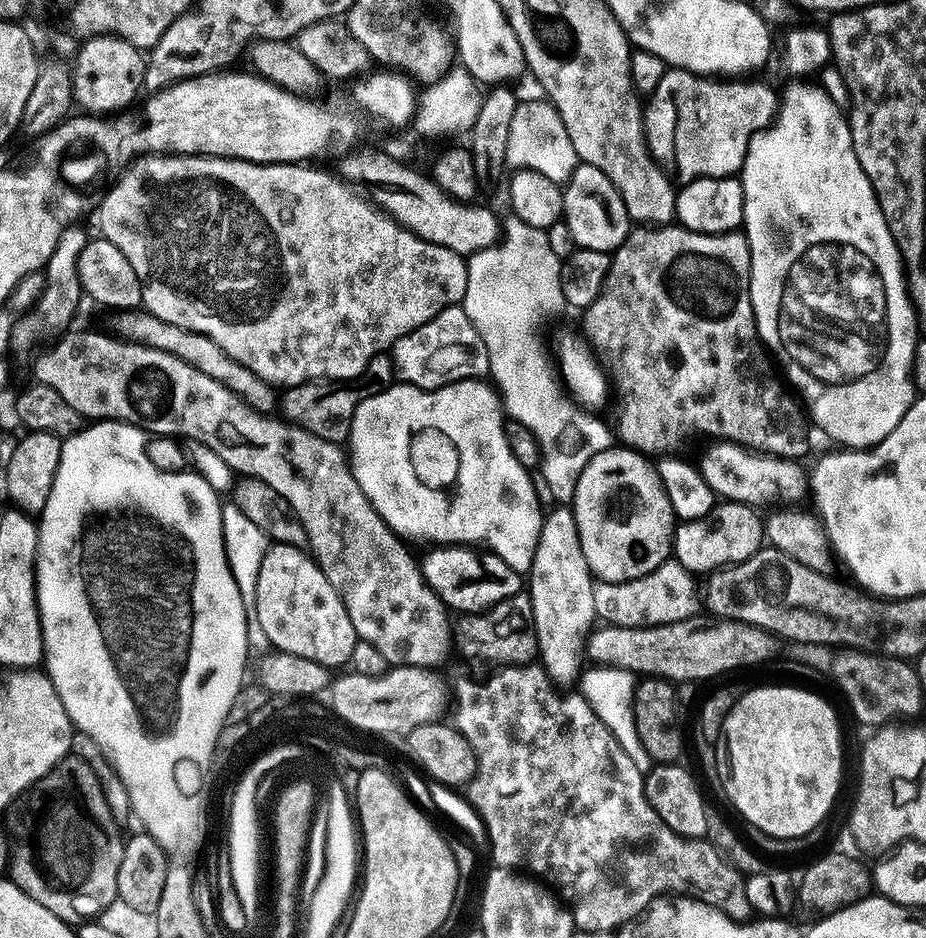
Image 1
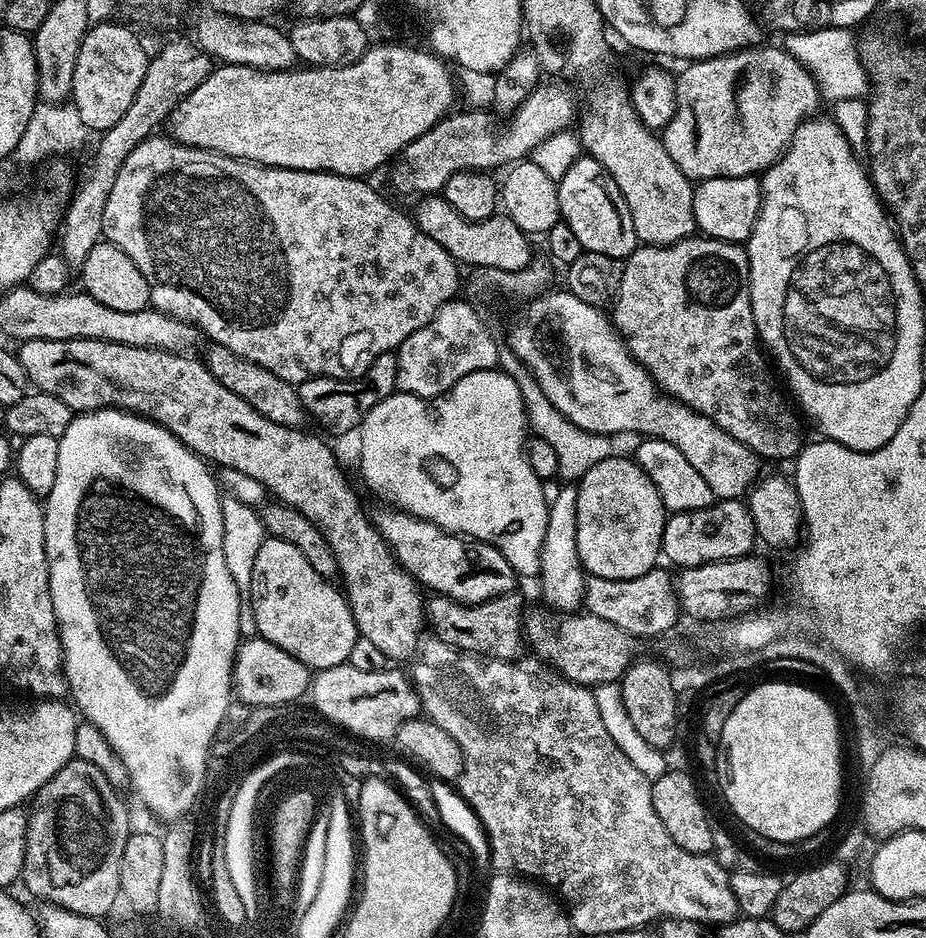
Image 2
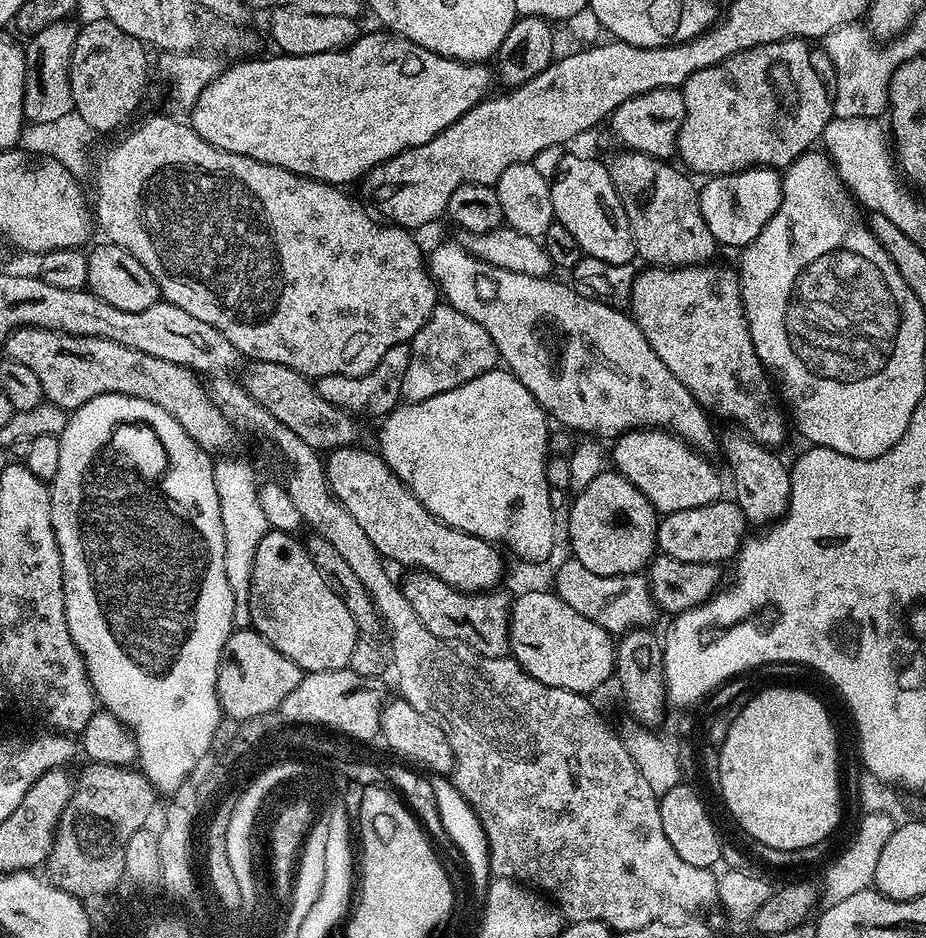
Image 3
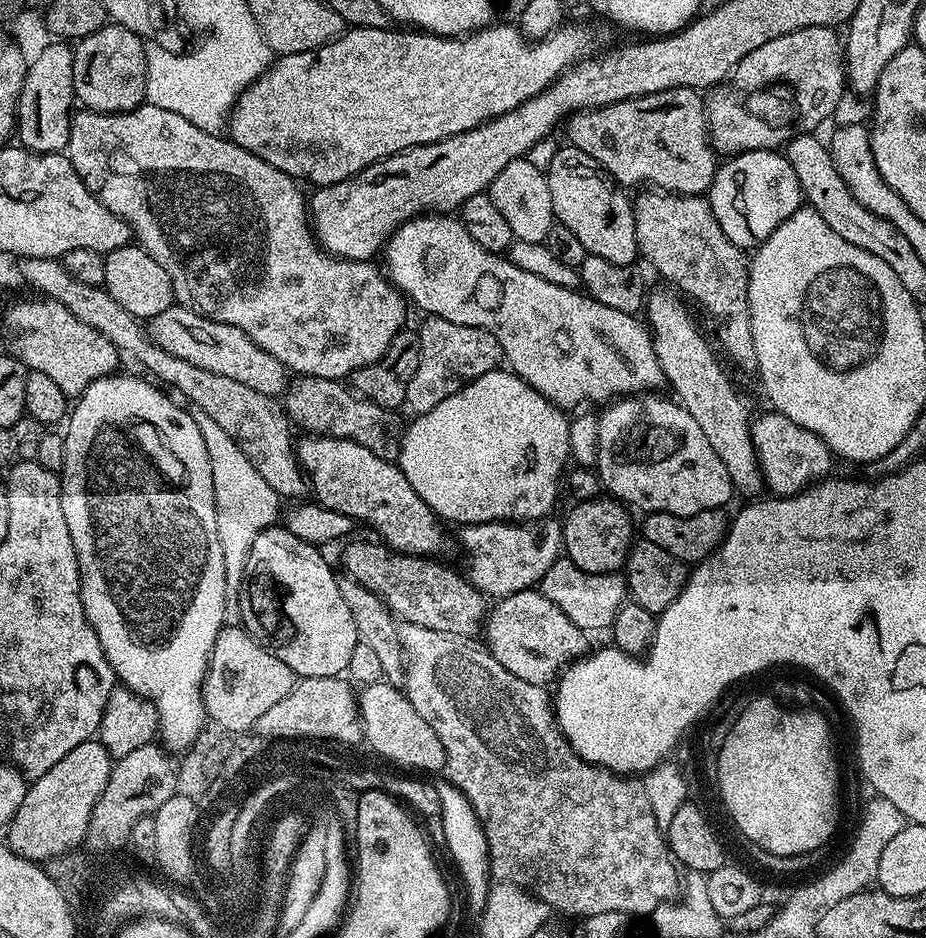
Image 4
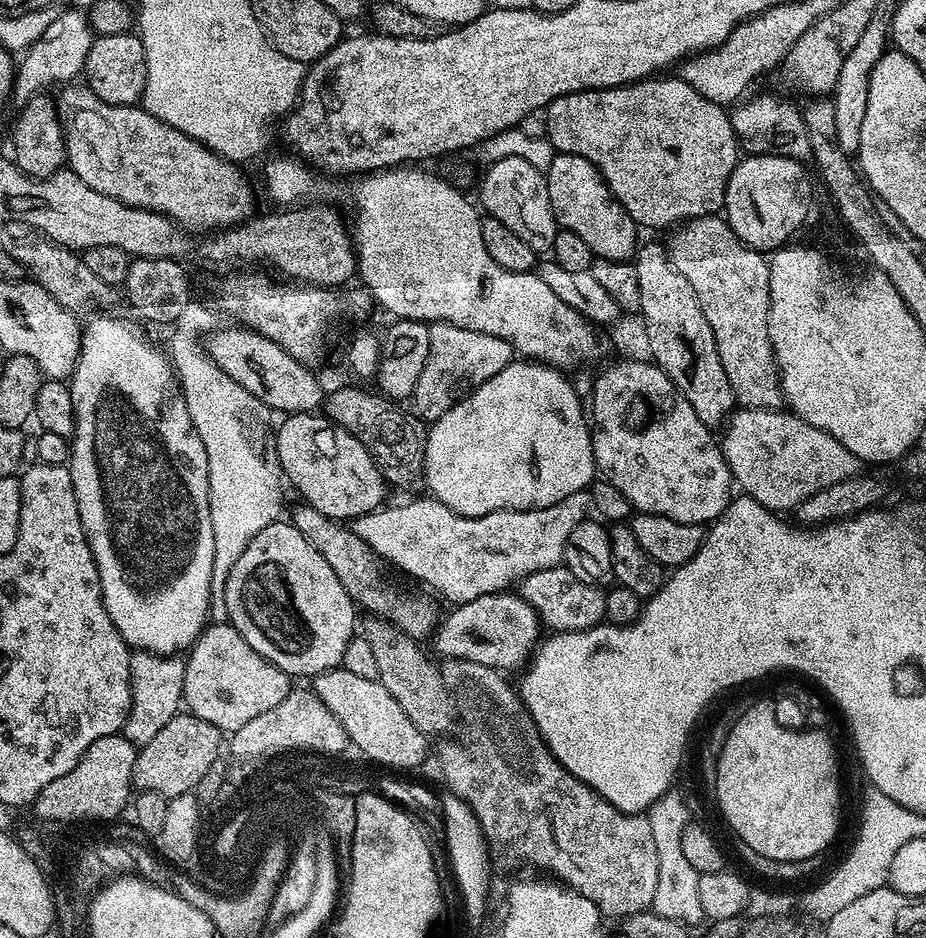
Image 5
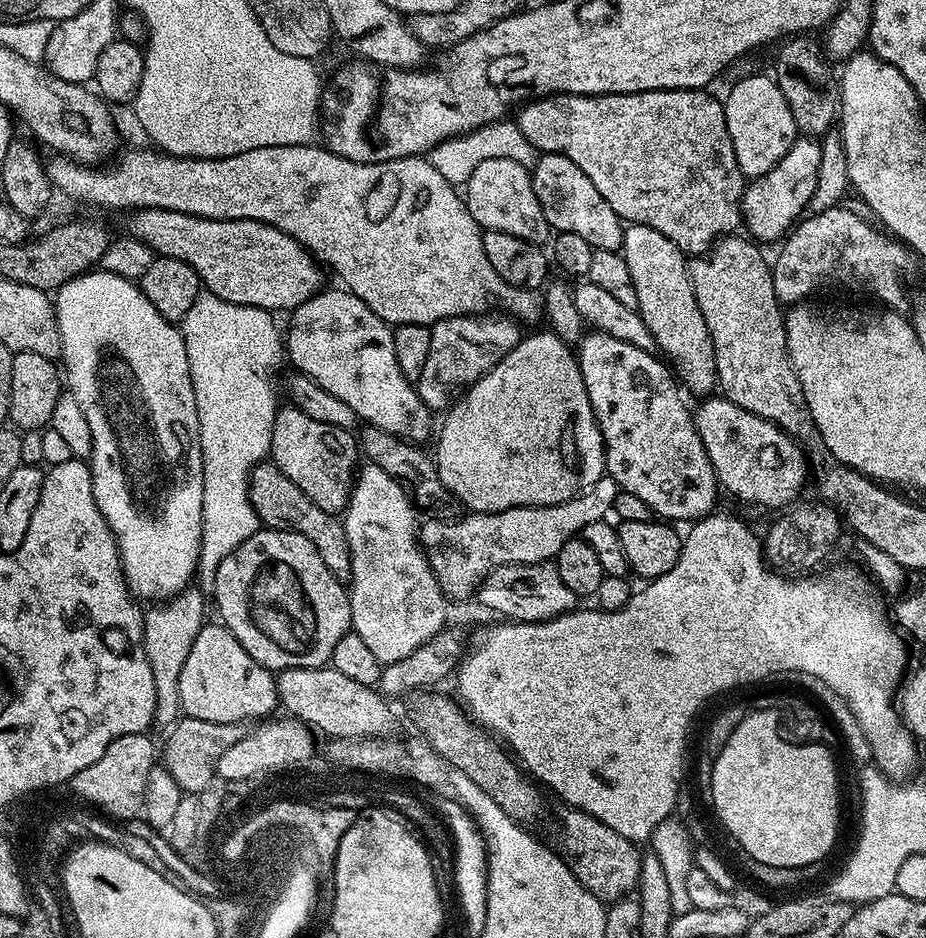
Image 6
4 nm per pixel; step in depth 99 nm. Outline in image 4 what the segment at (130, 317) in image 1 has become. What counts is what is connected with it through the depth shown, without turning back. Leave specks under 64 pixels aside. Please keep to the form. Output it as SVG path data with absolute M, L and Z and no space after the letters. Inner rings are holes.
M297 375L289 383L283 397L282 407L291 423L297 429L314 436L333 436L343 440L358 442L358 446L366 446L370 454L378 454L378 458L395 461L400 454L400 440L404 436L404 428L395 411L391 408L383 408L374 402L370 402L365 396L358 396L347 383L338 380L327 380L317 376Z

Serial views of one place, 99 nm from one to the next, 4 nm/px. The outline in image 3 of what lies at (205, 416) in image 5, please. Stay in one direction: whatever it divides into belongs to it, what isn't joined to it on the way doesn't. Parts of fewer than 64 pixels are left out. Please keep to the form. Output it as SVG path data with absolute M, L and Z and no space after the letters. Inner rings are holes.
M225 455L225 460L213 463L214 486L218 490L218 506L222 514L222 534L224 535L224 561L226 562L226 582L230 582L230 594L234 594L233 629L252 628L250 618L250 574L258 542L269 532L266 514L262 514L262 502L256 472L244 460L235 460Z

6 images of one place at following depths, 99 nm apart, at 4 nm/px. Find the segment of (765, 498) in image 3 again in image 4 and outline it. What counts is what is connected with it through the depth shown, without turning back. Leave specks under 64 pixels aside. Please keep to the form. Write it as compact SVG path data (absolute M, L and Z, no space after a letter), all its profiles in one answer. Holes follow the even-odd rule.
M668 286L660 287L664 288L656 288L653 292L651 289L647 293L646 313L648 312L648 320L646 319L646 324L652 333L654 354L658 354L658 366L662 366L662 374L667 387L669 389L672 387L676 391L674 393L675 399L687 410L690 418L694 418L694 422L698 422L702 434L706 434L710 446L714 446L714 451L718 453L718 458L722 458L722 462L726 462L726 474L730 474L733 489L739 495L741 492L742 495L748 496L744 498L759 497L765 491L764 475L761 474L760 463L756 460L756 451L752 441L752 420L750 415L748 416L748 408L744 405L743 398L736 393L731 378L724 373L717 349L715 347L712 349L708 345L708 340L700 333L695 318L688 313L687 306L683 304L685 301L682 299L681 293Z

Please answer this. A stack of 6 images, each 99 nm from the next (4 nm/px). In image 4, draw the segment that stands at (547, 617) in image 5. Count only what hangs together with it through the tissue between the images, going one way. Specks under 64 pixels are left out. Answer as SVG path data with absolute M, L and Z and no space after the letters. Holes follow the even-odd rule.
M567 558L554 561L541 578L538 590L550 602L554 602L554 606L558 606L558 610L562 610L562 614L574 622L574 626L589 634L595 634L599 628L611 629L618 610L629 599L628 584L623 575L614 572L601 576L590 574L574 566L574 562Z

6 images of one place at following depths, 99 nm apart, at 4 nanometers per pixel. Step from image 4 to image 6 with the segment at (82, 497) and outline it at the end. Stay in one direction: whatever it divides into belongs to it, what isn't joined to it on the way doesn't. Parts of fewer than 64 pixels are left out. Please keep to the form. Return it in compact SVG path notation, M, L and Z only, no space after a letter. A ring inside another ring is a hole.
M103 270L83 272L70 282L66 282L61 288L56 289L54 303L60 335L59 359L64 360L66 388L82 408L86 423L90 426L90 434L93 436L90 467L94 502L102 518L108 524L113 538L116 539L116 548L120 552L120 565L124 567L124 581L128 584L128 591L141 601L163 602L170 596L177 596L183 588L193 583L196 563L200 560L200 543L202 542L202 474L204 471L200 449L198 406L194 402L194 386L190 378L190 362L186 358L184 335L180 333L179 327L173 321L162 318L162 314L154 310L150 298L146 298L146 294L137 281L127 280L118 274L110 274Z

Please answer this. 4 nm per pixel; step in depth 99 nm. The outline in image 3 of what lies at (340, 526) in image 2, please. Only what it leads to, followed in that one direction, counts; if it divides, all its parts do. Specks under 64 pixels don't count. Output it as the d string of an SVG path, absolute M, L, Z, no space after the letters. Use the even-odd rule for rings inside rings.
M20 328L2 346L9 360L22 363L38 378L49 404L65 410L81 408L90 398L102 394L126 394L162 406L194 438L199 448L209 454L220 454L232 444L234 425L212 401L209 389L199 375L180 364L142 354L130 346L122 346L106 338L71 336L45 328Z

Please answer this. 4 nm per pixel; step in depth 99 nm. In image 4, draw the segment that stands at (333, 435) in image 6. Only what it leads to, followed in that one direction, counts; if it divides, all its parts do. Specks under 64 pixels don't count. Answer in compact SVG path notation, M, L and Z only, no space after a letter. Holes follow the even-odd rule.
M304 434L295 441L296 457L304 474L308 478L308 487L315 503L323 508L334 510L338 514L346 514L354 522L360 520L369 524L377 532L379 539L394 552L405 552L408 556L439 557L444 548L444 528L435 512L418 498L414 486L406 482L406 474L402 474L399 463L378 458L378 454L370 454L366 446L358 446L353 440L343 440L333 436L314 436Z

